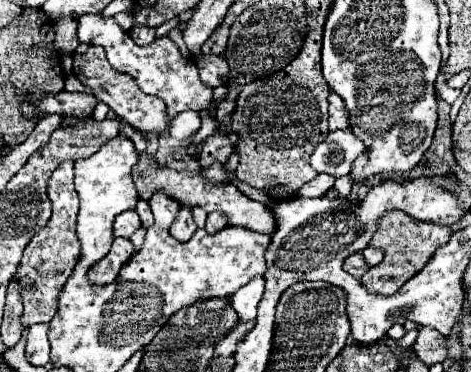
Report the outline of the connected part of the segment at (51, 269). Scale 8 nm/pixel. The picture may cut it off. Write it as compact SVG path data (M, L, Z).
M67 160L63 162L49 178L47 182L47 196L51 200L53 206L53 214L51 220L47 222L45 228L41 228L25 246L23 250L23 258L21 264L17 268L17 278L19 278L19 290L23 296L23 326L29 328L33 324L39 322L49 322L55 312L57 312L57 296L61 292L61 288L65 286L65 280L69 278L69 274L73 272L77 260L79 260L79 252L81 252L81 244L77 240L75 234L75 224L77 224L77 212L79 212L79 196L75 192L75 184L73 184L75 172L73 172L73 162Z

